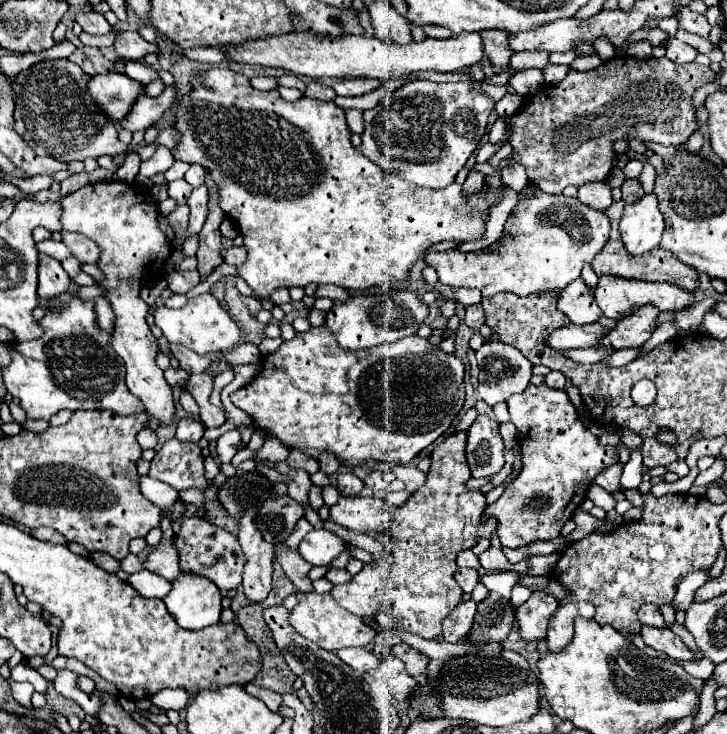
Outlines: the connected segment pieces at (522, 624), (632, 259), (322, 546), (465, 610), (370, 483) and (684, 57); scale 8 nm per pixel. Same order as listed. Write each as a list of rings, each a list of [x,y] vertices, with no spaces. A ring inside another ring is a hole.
[[[533,592],[531,598],[517,608],[517,622],[525,640],[541,640],[547,636],[547,624],[559,602],[545,592]]]
[[[615,202],[609,206],[607,216],[611,222],[611,238],[605,244],[605,248],[597,254],[597,258],[593,260],[593,270],[597,276],[617,276],[617,278],[627,278],[627,280],[647,280],[647,282],[669,282],[669,284],[677,284],[679,288],[693,292],[697,288],[699,282],[699,272],[695,268],[689,268],[687,264],[683,264],[681,260],[677,260],[671,252],[663,250],[663,248],[653,248],[649,250],[645,256],[631,256],[625,252],[623,242],[621,242],[621,234],[619,234],[619,220],[623,214],[623,202]]]
[[[325,528],[311,530],[299,544],[301,556],[313,566],[329,564],[335,556],[343,552],[343,548],[345,548],[345,542]]]
[[[473,600],[457,604],[457,608],[443,620],[443,640],[445,642],[461,642],[469,634],[473,626],[477,604]]]
[[[371,472],[371,474],[365,476],[363,482],[365,482],[367,488],[371,488],[371,490],[377,492],[377,490],[385,490],[385,488],[393,482],[393,478],[395,478],[395,476],[393,476],[391,472],[389,472],[389,474],[383,474],[383,472]]]
[[[669,38],[665,42],[665,48],[667,48],[667,58],[675,64],[685,64],[685,62],[693,62],[695,60],[695,48],[691,48],[689,44],[683,44],[679,42],[677,38]]]

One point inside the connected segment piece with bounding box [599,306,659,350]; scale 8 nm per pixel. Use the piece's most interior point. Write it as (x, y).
(631, 332)

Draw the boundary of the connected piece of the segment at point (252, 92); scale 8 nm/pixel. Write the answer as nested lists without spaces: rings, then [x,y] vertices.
[[[211,68],[191,78],[191,90],[177,102],[177,108],[175,108],[175,130],[181,134],[181,138],[177,146],[171,150],[173,158],[187,162],[187,164],[201,164],[211,172],[215,184],[219,186],[219,208],[225,212],[225,216],[229,216],[237,224],[241,236],[245,238],[249,260],[237,270],[239,270],[239,276],[253,288],[257,298],[269,298],[269,294],[281,286],[293,288],[293,286],[307,286],[311,282],[337,284],[347,290],[365,290],[365,288],[385,284],[385,282],[395,282],[395,280],[405,282],[409,268],[415,264],[415,260],[423,258],[425,248],[429,248],[431,244],[443,242],[443,240],[467,242],[467,240],[481,238],[485,230],[485,222],[487,222],[487,210],[491,204],[495,204],[501,198],[501,192],[505,188],[501,186],[499,190],[487,190],[487,192],[479,190],[471,198],[463,198],[461,184],[457,182],[453,182],[451,186],[443,190],[423,188],[417,184],[405,184],[405,180],[397,176],[389,176],[389,172],[385,172],[383,168],[377,168],[377,164],[373,164],[367,156],[363,156],[351,144],[351,130],[345,122],[345,110],[341,110],[335,102],[321,102],[321,100],[311,100],[305,96],[299,98],[297,102],[287,102],[279,96],[277,90],[271,90],[271,92],[255,90],[247,76],[227,70],[227,68]]]

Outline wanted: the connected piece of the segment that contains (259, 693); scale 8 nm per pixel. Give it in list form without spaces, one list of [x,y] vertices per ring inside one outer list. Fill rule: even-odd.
[[[253,682],[247,684],[245,690],[247,690],[249,694],[253,694],[253,696],[257,696],[259,700],[263,700],[273,712],[277,712],[277,708],[281,706],[281,694],[277,694],[277,692],[273,692],[273,690],[265,690],[265,688],[261,688],[261,686],[253,684]]]

